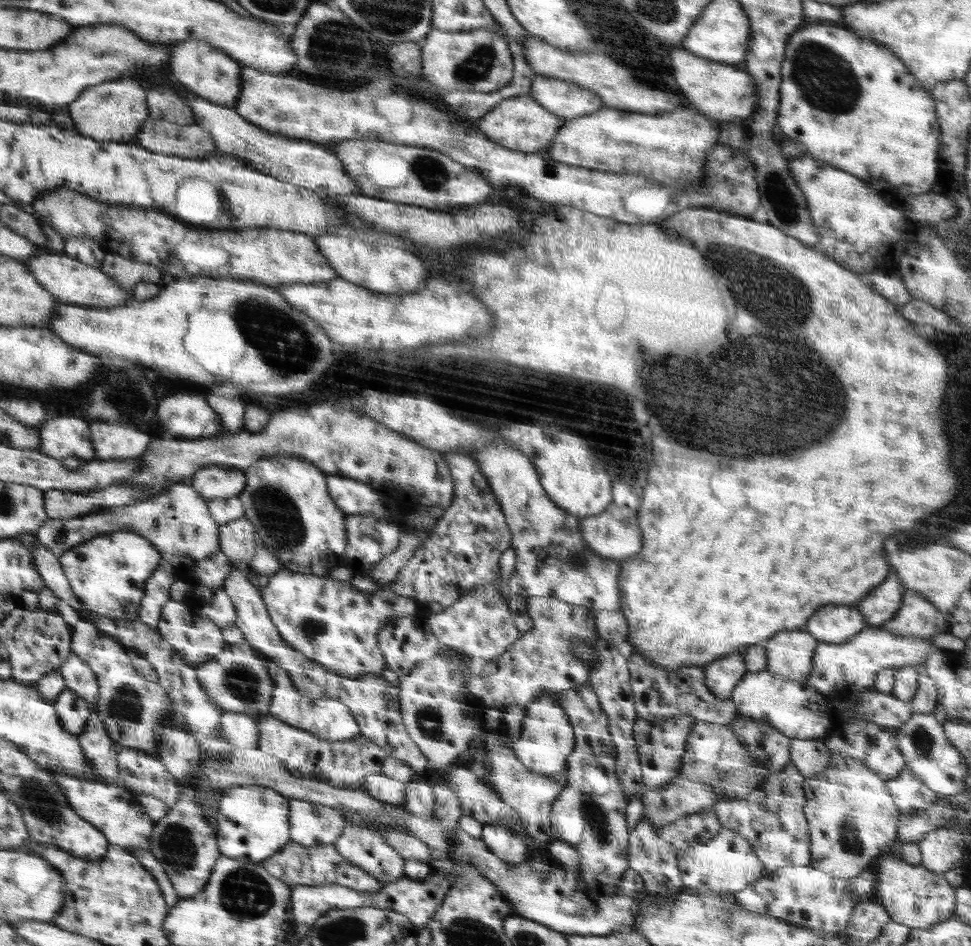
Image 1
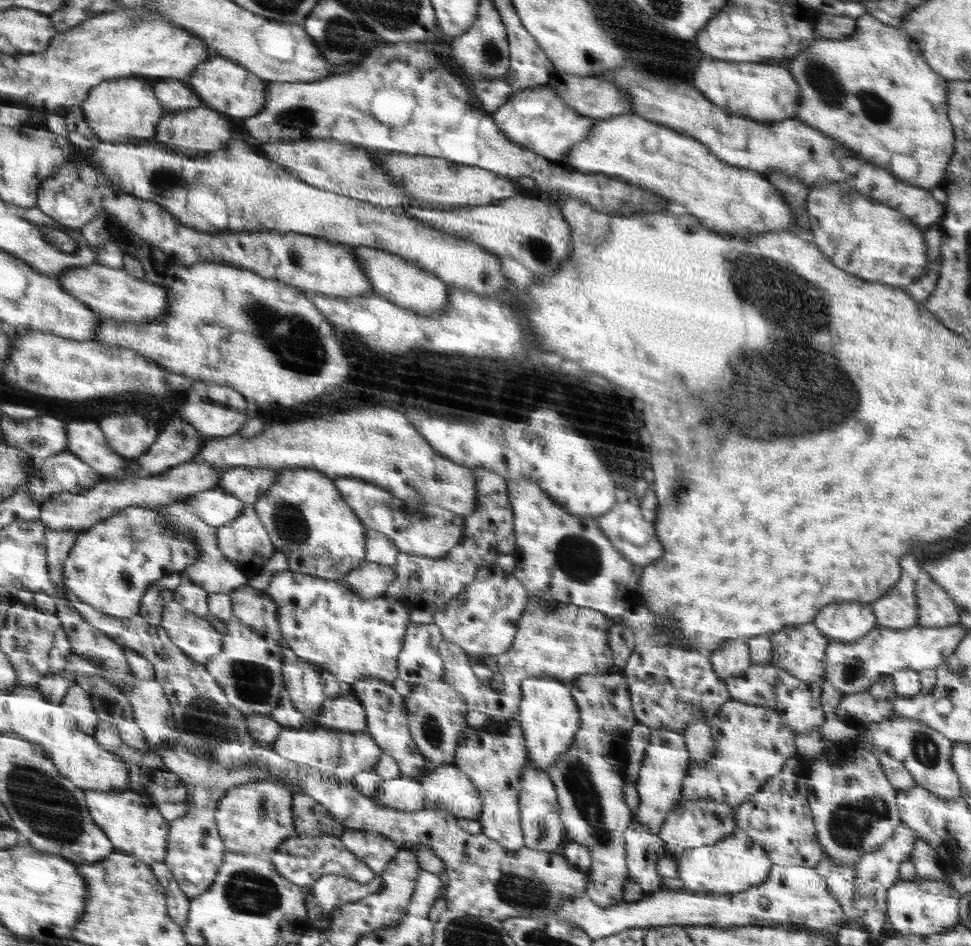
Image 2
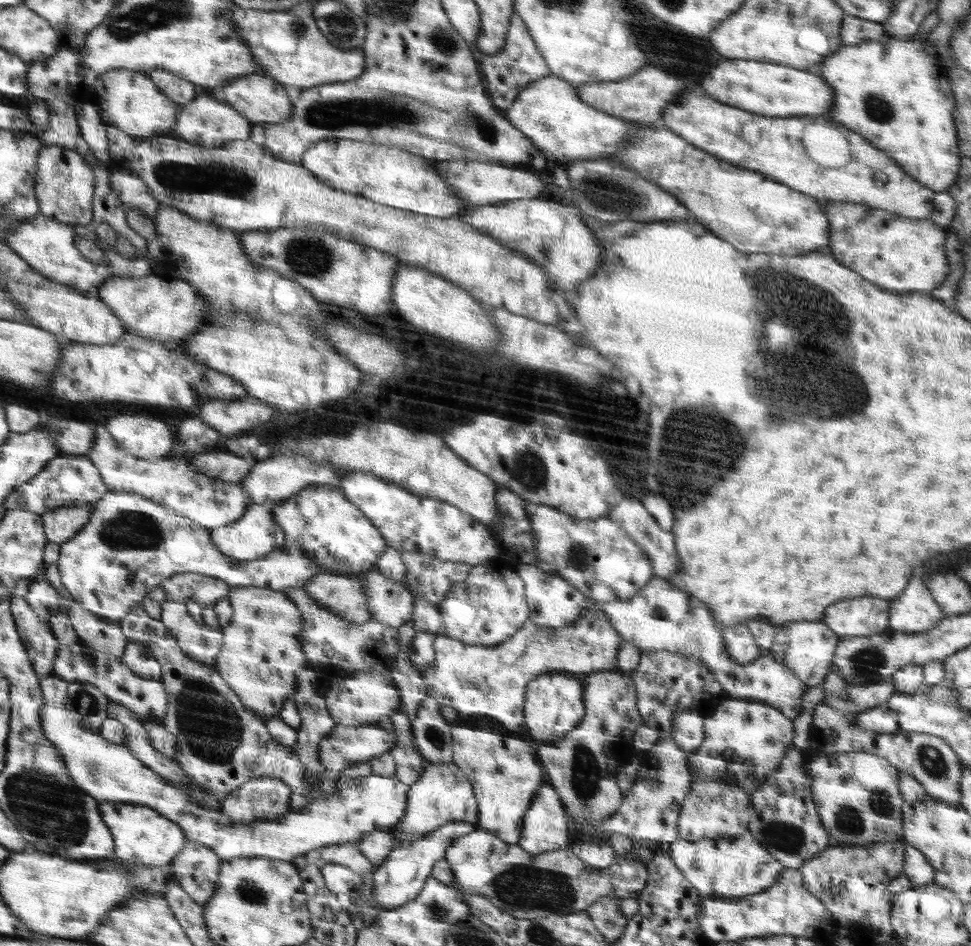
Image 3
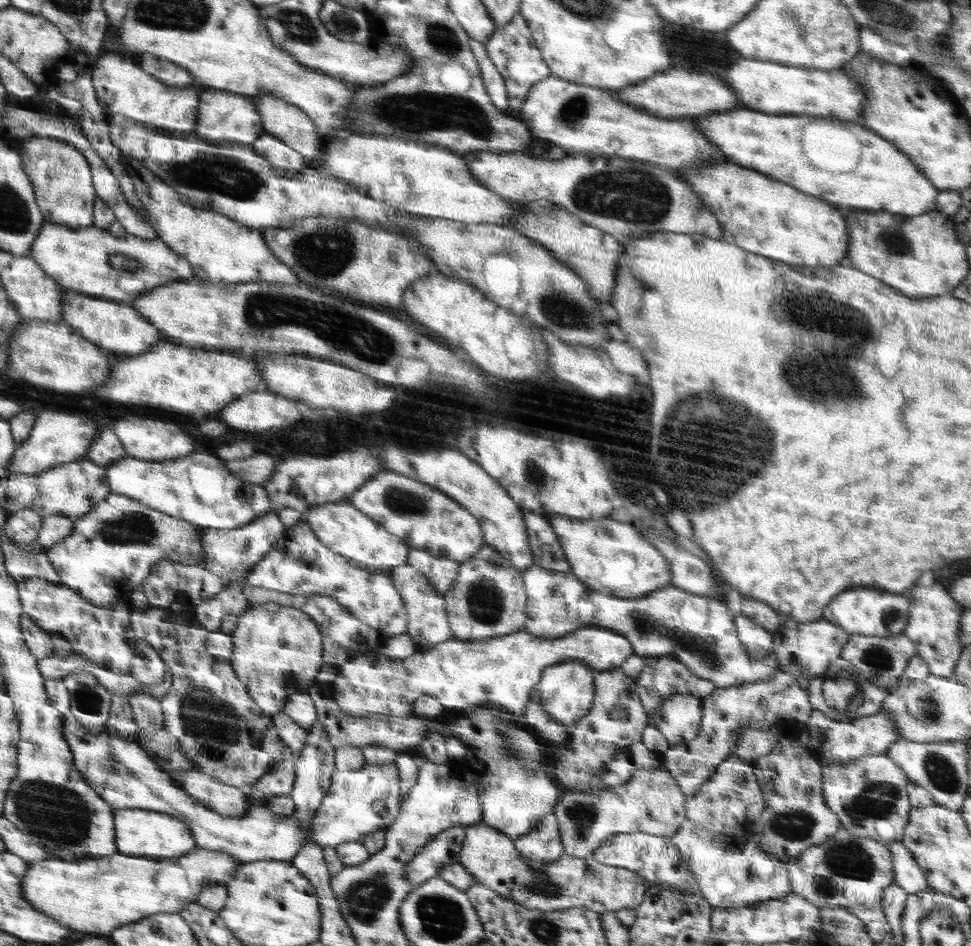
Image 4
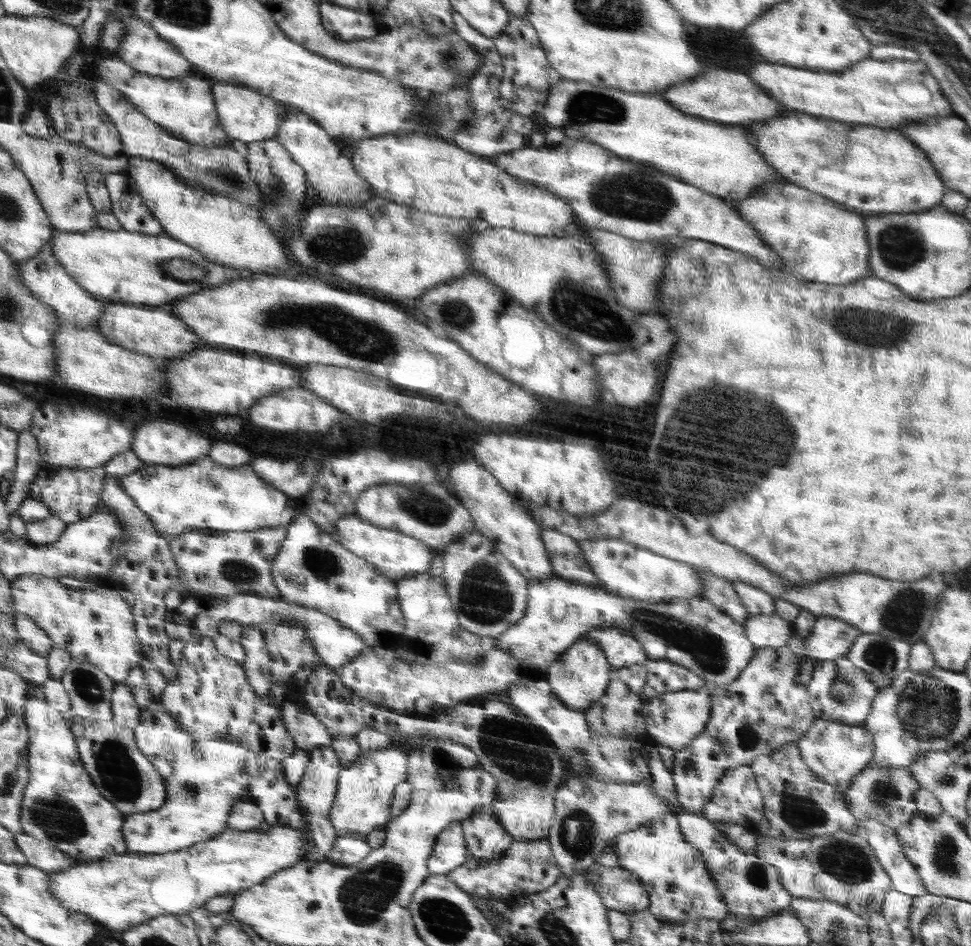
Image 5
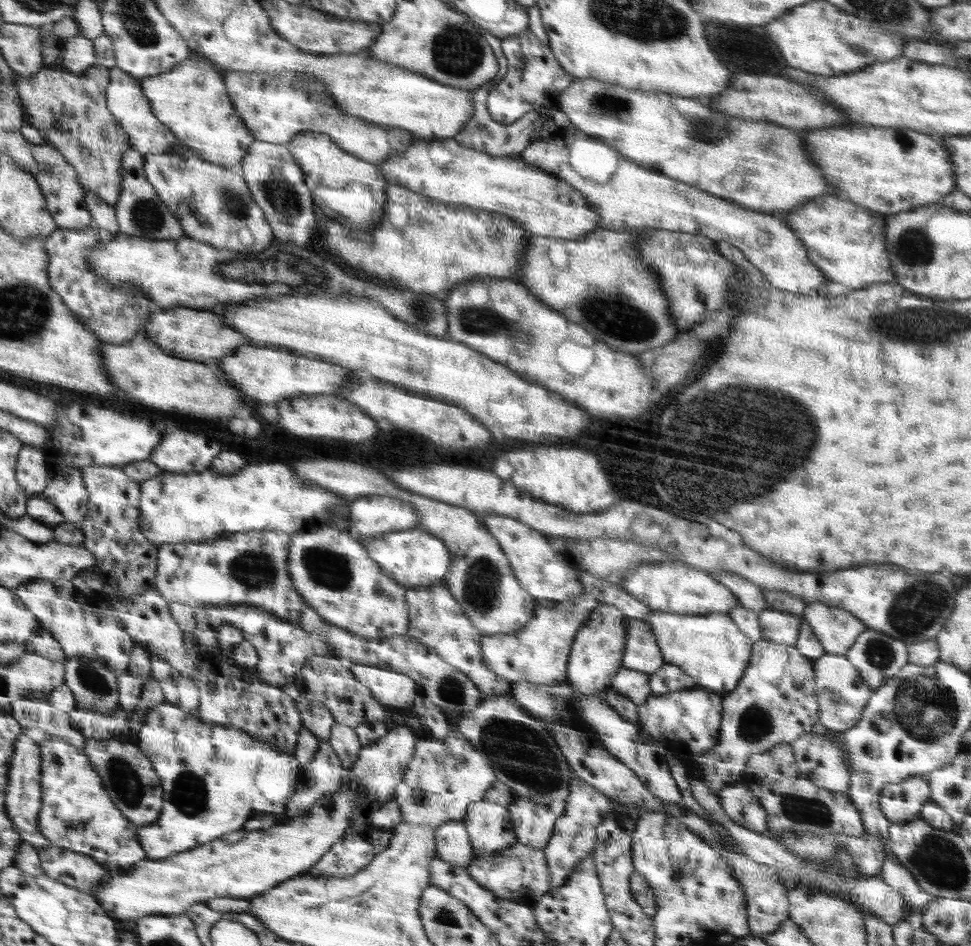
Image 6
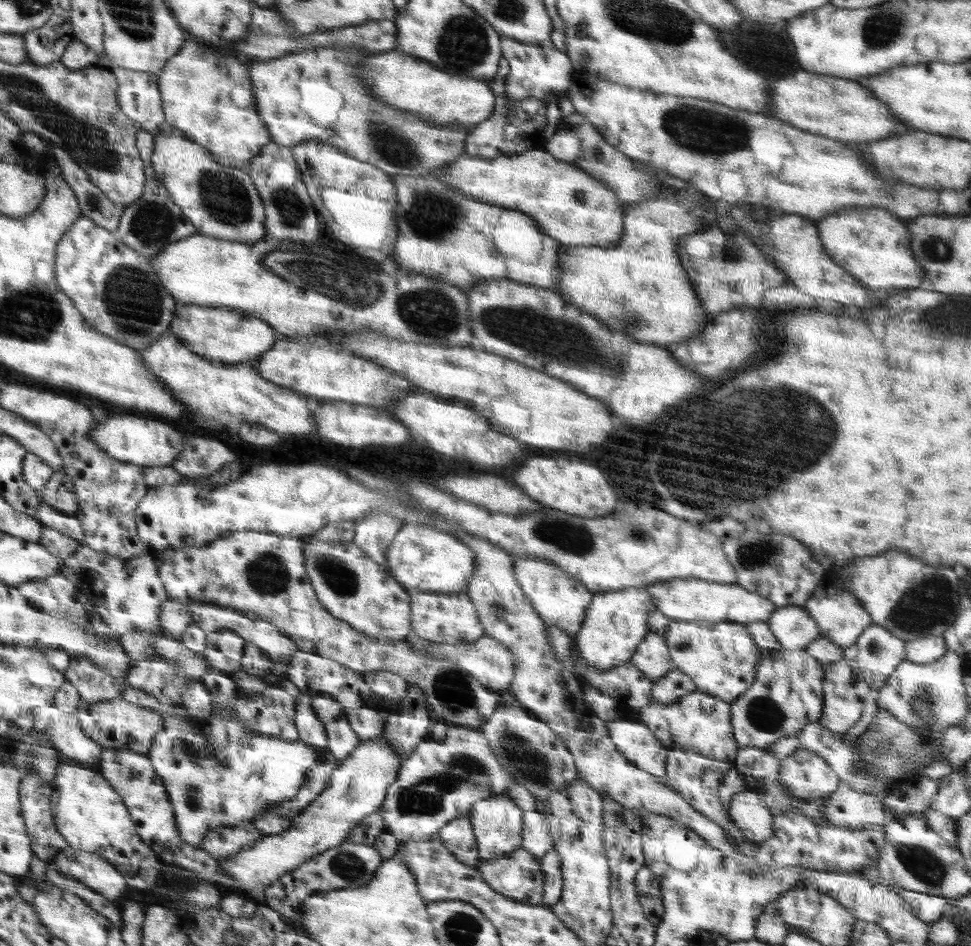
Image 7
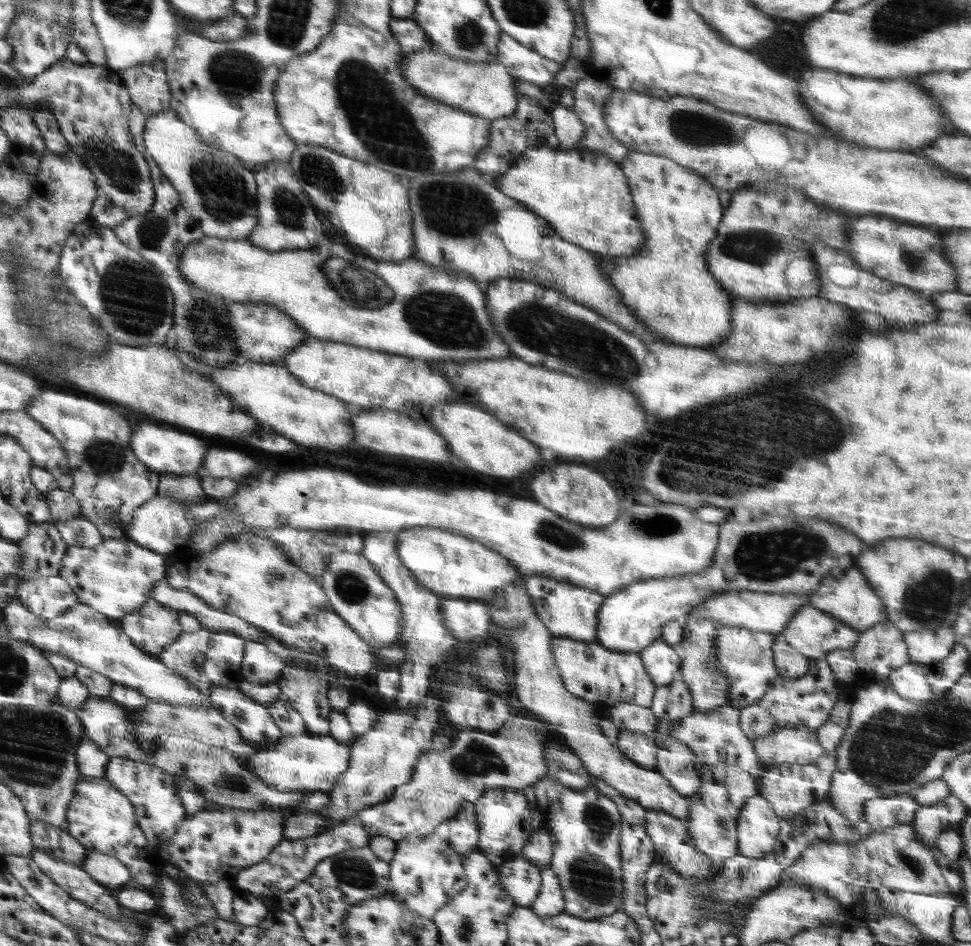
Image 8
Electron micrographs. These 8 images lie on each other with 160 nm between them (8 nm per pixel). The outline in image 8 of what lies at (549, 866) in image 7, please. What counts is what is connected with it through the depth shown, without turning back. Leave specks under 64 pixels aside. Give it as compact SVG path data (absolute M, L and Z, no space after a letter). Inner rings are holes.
M551 867L541 870L541 889L539 896L529 907L540 916L554 916L562 912L564 897L558 879Z

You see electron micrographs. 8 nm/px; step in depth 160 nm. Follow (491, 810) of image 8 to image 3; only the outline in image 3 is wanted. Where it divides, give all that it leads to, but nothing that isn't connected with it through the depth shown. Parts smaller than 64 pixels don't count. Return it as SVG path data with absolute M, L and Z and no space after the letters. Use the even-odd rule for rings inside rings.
M478 827L448 845L444 858L451 866L454 875L451 886L458 889L464 899L475 894L482 894L484 898L490 899L497 907L516 918L534 920L556 914L565 915L585 911L596 899L600 900L602 897L616 897L620 900L630 897L638 898L638 893L646 886L649 872L647 866L631 853L633 839L627 834L614 833L609 836L608 841L615 850L619 851L619 856L618 861L607 869L590 870L588 865L572 852L571 845L537 856L526 852L517 844L504 842L491 831Z

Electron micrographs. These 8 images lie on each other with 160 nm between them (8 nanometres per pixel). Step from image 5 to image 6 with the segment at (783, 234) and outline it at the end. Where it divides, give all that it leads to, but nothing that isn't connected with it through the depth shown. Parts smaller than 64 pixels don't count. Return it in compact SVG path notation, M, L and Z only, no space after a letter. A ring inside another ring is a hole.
M837 196L812 198L804 208L784 212L788 226L804 242L808 260L832 282L861 289L872 283L893 281L893 270L888 258L888 244L884 236L887 216L872 213Z

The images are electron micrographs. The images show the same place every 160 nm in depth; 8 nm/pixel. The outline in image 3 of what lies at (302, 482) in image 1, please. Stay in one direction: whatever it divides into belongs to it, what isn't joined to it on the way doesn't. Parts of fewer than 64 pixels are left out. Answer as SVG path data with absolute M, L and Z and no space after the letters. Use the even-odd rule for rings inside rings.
M308 485L294 497L283 500L274 508L270 508L275 522L284 530L285 544L302 546L306 555L319 563L325 572L333 575L348 575L349 573L366 573L374 570L382 554L388 550L387 539L374 523L334 485Z

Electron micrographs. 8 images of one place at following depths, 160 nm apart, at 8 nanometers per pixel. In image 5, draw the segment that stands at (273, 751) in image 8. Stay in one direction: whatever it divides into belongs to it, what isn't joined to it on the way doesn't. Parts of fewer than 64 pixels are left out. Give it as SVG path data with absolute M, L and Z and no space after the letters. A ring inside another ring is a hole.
M158 699L140 713L133 734L139 749L162 776L167 793L166 803L158 810L124 816L122 834L132 854L174 853L210 841L228 828L230 814L240 802L258 806L271 827L288 825L290 815L297 812L297 791L287 781L282 760L244 750L224 738L192 736Z

